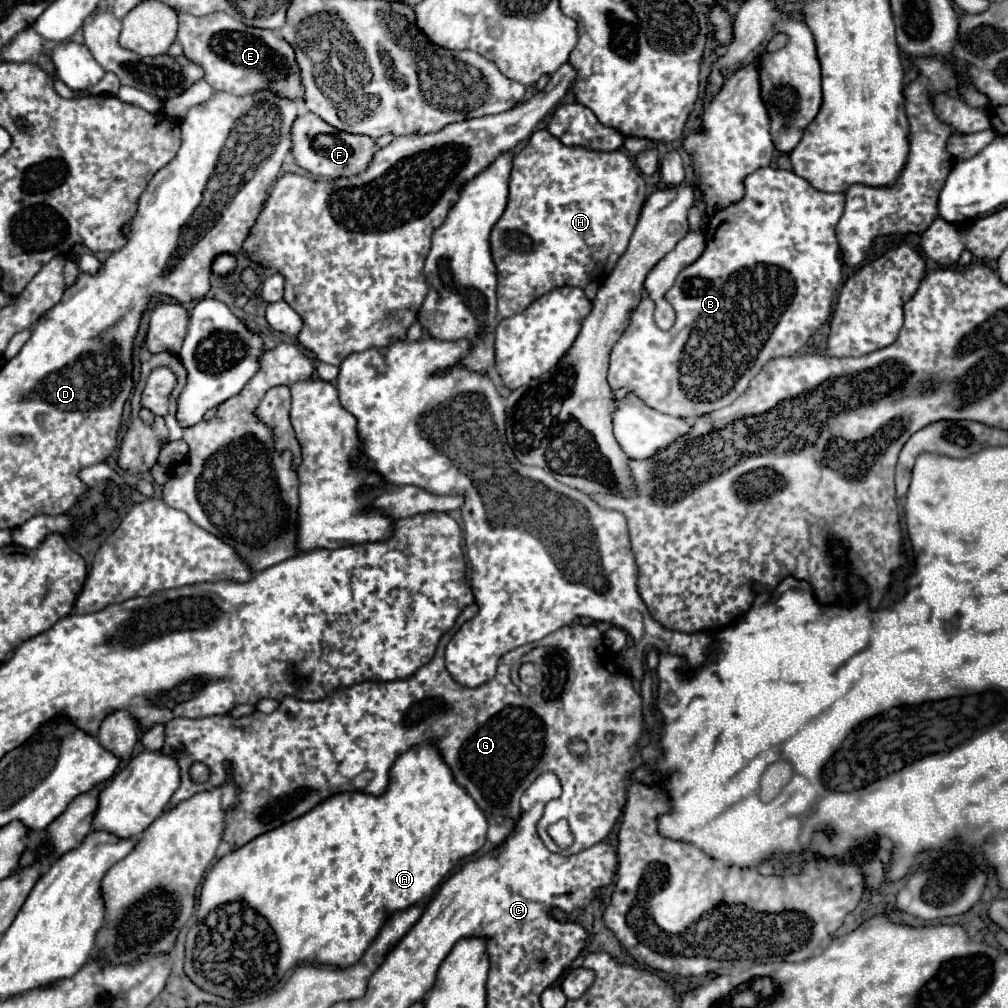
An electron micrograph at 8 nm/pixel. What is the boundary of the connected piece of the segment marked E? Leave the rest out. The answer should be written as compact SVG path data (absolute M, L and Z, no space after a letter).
M178 12L178 42L184 48L184 56L204 68L204 80L218 92L244 96L260 90L272 90L280 94L280 98L294 102L304 100L296 54L292 46L288 46L288 42L284 42L284 38L280 38L274 30L246 26L226 12L208 14L202 18Z

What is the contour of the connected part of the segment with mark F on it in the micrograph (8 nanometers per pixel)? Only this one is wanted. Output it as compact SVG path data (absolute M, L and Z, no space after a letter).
M306 112L296 118L292 126L292 154L300 168L308 170L310 174L324 178L324 180L336 180L344 176L356 176L362 174L374 154L376 154L376 140L368 138L366 134L348 134L342 130L336 130L334 126L328 126L320 116Z

